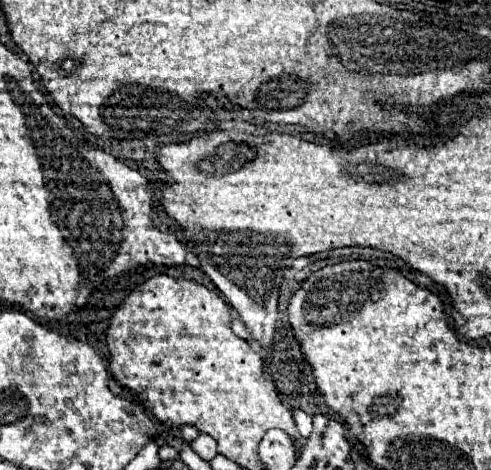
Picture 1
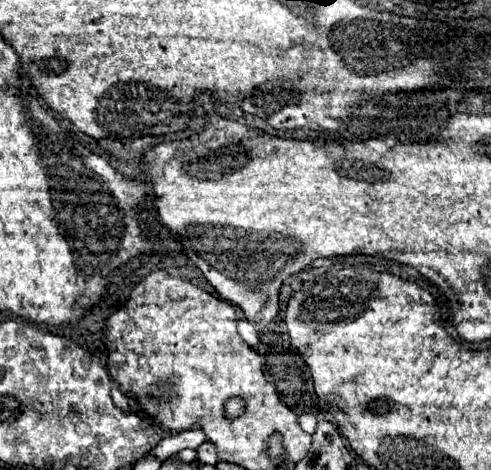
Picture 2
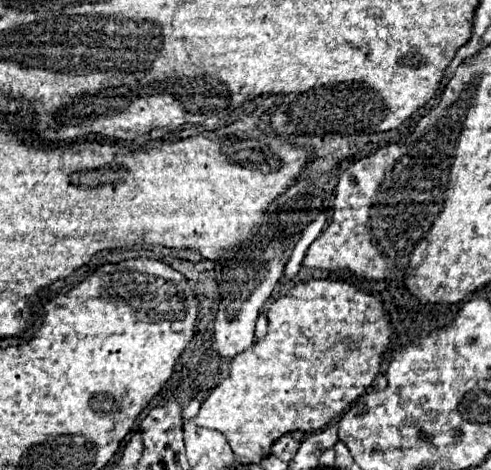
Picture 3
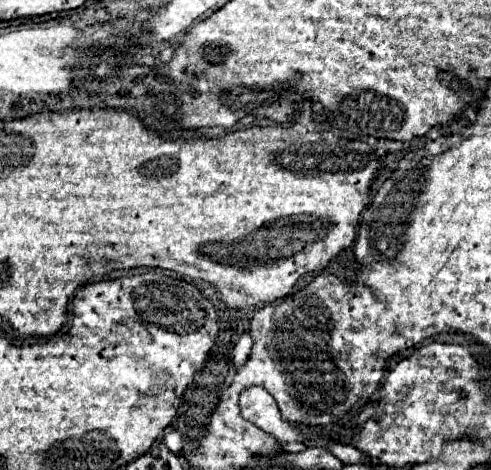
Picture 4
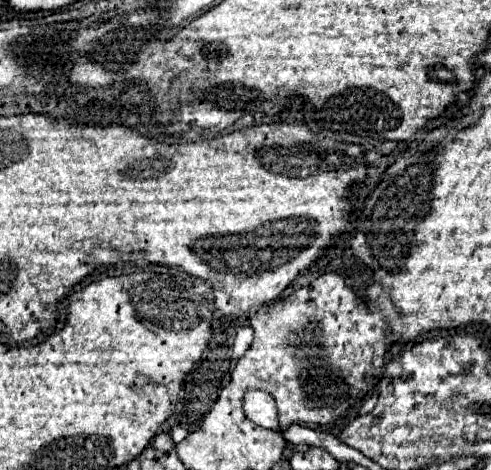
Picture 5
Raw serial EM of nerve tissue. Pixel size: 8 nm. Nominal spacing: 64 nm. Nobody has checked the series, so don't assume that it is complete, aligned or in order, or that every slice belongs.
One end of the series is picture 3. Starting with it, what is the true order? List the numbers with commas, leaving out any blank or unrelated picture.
3, 1, 2, 5, 4

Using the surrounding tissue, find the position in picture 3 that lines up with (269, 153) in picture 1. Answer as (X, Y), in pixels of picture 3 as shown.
(220, 152)

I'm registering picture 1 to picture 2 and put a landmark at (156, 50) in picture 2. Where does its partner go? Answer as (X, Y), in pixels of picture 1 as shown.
(153, 55)

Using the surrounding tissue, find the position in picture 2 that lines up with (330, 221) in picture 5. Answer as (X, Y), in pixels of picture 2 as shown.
(161, 222)

